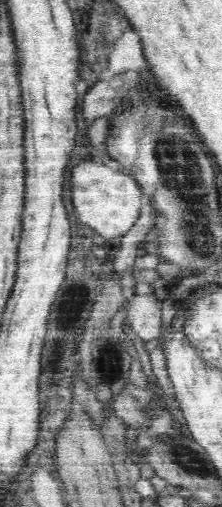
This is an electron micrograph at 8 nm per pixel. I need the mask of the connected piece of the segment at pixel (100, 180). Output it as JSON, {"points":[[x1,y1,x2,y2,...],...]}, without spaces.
{"points":[[84,163,74,169,71,177,72,201,78,217,92,226,105,243,115,244,134,227,144,204,144,189,126,171,116,171,104,163]]}

